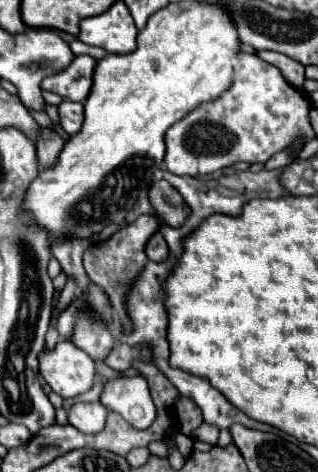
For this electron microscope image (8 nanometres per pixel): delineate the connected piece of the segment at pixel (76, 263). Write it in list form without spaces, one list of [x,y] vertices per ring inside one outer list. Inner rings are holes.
[[[63,239],[63,243],[55,243],[55,247],[51,247],[51,253],[61,263],[63,271],[69,277],[77,279],[79,291],[85,291],[89,285],[89,279],[83,271],[83,263],[81,263],[83,251],[85,251],[83,243],[75,243],[75,239]]]

